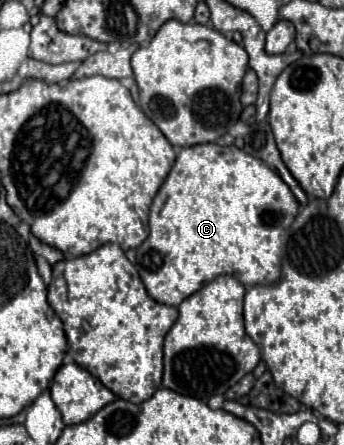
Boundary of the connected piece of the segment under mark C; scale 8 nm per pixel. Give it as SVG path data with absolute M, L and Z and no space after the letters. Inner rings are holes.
M202 143L184 147L152 201L150 235L138 247L136 255L136 267L148 295L162 305L178 307L202 285L224 273L236 277L246 287L274 283L281 275L280 261L287 245L282 236L296 213L296 197L264 161L258 161L234 145L222 147L218 143Z

